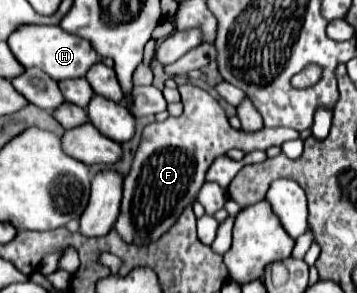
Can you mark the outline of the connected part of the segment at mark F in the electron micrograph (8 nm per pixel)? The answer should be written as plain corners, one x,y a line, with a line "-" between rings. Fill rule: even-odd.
191,84
179,86
179,92
183,114
143,128
141,144
125,176
117,232
129,244
143,246
159,240
177,222
183,208
195,202
205,182
205,172
217,156
225,156
231,148
245,153
267,151
269,146
281,146
287,140
300,137
299,132
291,128
261,128
259,132
235,130
229,126
221,104
209,92

